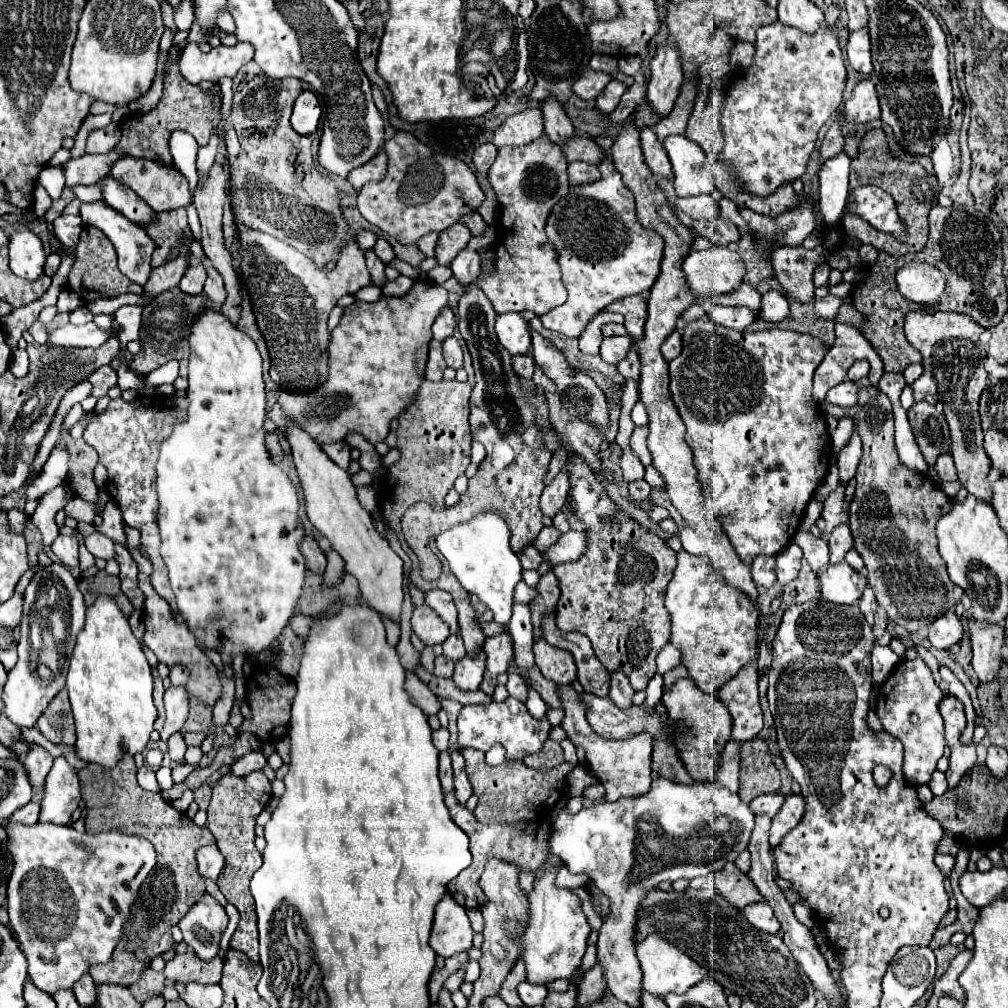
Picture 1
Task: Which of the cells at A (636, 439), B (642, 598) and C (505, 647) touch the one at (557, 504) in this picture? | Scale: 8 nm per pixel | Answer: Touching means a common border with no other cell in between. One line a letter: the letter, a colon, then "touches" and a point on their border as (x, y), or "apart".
A: apart
B: touches (569, 484)
C: apart

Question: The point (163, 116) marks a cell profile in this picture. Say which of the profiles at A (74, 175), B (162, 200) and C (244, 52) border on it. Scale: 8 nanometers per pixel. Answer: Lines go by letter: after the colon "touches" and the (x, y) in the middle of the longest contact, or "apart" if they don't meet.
A: touches (120, 150)
B: touches (149, 157)
C: touches (185, 77)

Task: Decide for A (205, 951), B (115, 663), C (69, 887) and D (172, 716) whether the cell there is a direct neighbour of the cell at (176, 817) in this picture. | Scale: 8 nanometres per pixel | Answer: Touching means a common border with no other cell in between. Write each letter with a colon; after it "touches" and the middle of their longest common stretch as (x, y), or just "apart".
A: touches (190, 907)
B: touches (114, 765)
C: touches (140, 887)
D: apart

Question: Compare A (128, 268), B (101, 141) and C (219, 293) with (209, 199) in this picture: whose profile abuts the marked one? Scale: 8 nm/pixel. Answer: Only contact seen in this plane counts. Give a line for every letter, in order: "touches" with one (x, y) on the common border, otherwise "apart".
A: apart
B: apart
C: touches (221, 279)

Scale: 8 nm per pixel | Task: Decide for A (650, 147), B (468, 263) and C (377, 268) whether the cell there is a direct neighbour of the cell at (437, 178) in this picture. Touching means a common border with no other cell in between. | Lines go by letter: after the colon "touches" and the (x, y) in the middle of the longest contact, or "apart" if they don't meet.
A: apart
B: apart
C: apart

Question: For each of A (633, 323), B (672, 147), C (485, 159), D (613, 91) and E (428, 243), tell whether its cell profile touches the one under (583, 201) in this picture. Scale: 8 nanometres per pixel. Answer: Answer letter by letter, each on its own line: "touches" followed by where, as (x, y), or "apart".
A: touches (623, 297)
B: apart
C: apart
D: apart
E: apart

